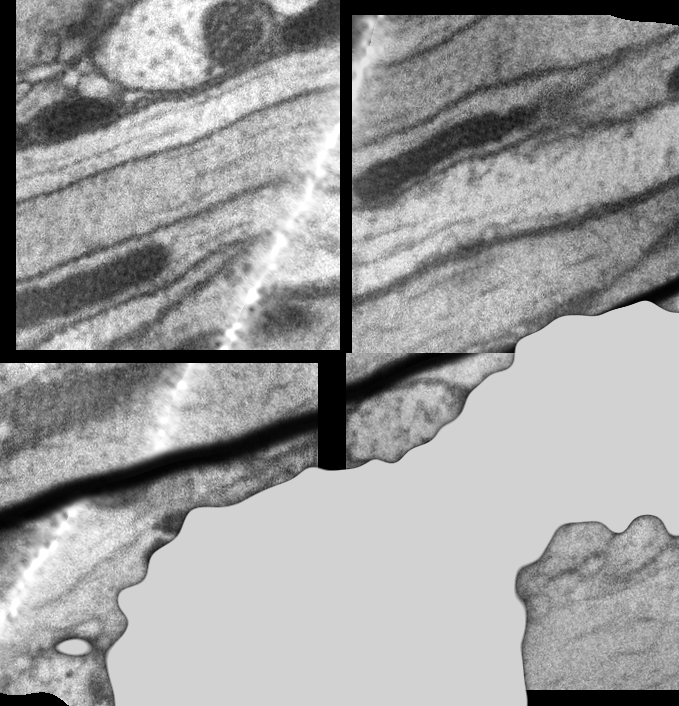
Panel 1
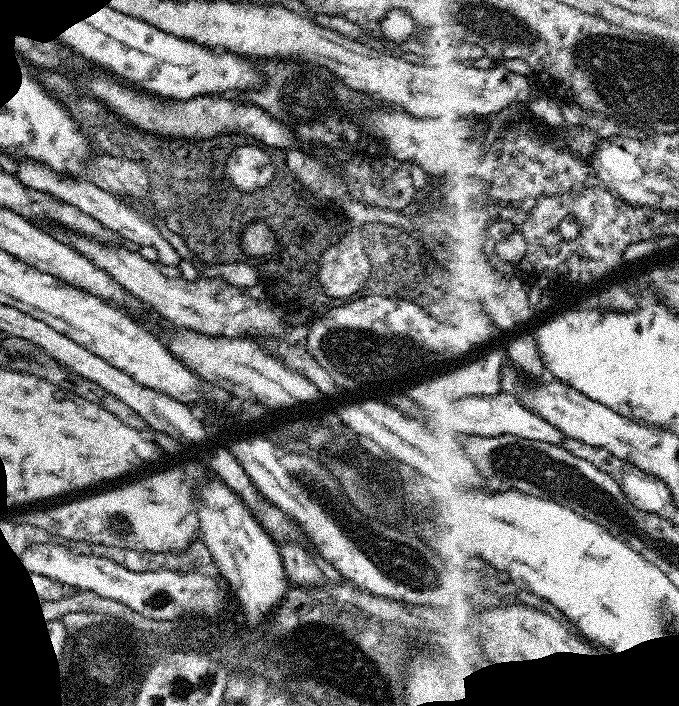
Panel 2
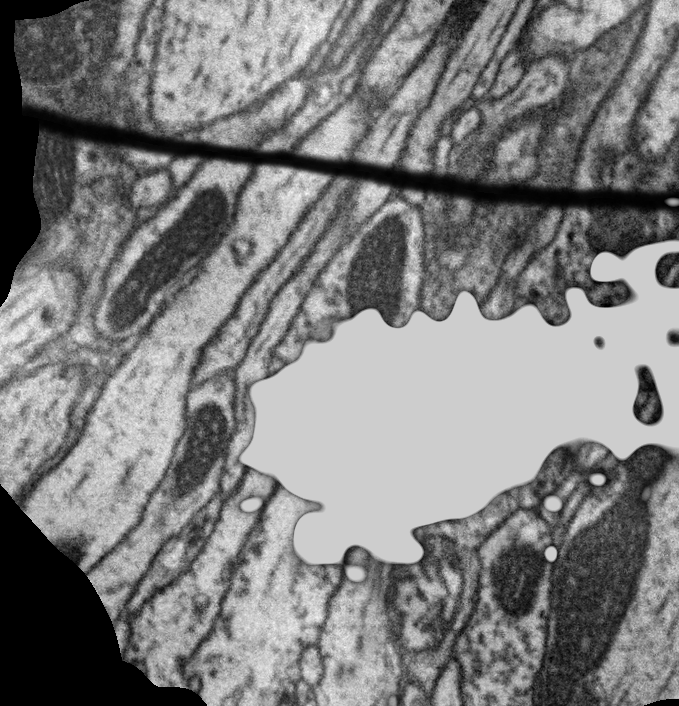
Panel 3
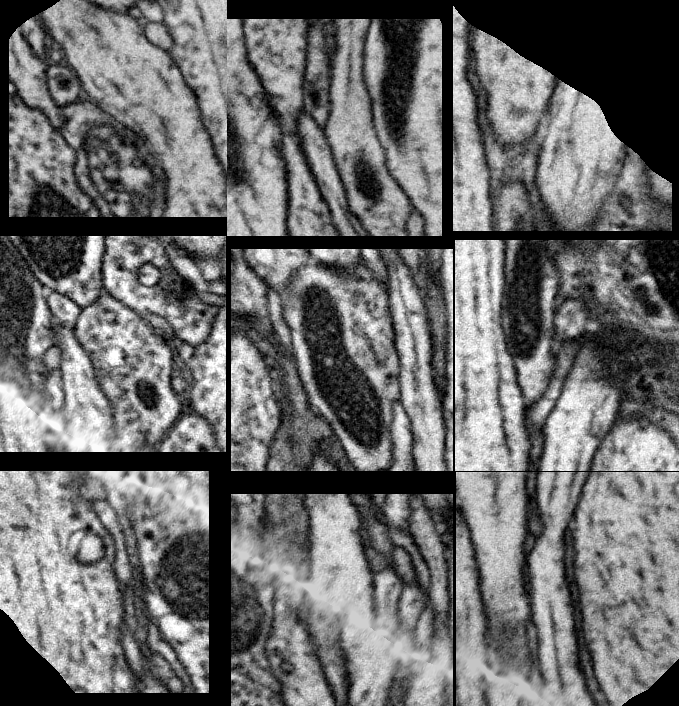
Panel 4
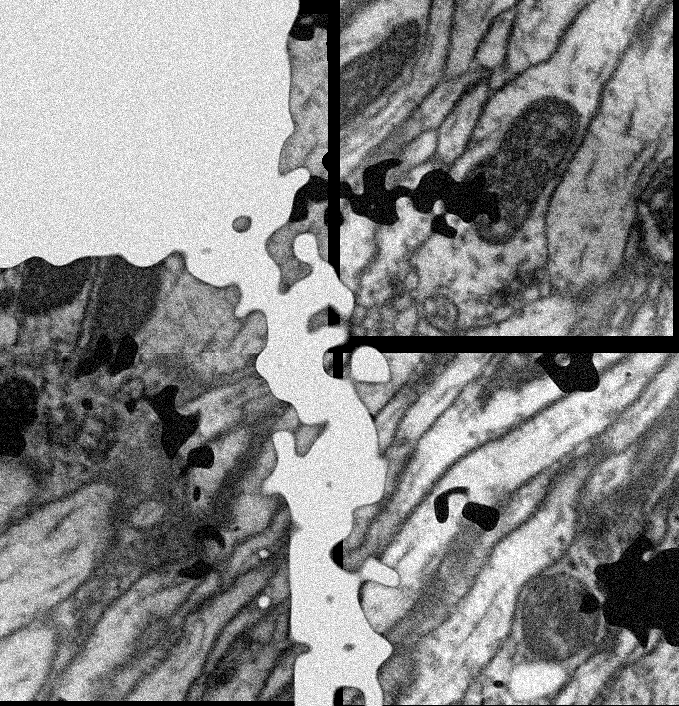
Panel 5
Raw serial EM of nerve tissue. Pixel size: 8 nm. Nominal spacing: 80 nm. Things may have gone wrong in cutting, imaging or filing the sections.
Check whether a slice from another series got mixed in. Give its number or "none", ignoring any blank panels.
1

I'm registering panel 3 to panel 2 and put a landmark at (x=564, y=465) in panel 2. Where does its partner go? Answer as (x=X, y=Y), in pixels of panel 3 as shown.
(x=204, y=477)

